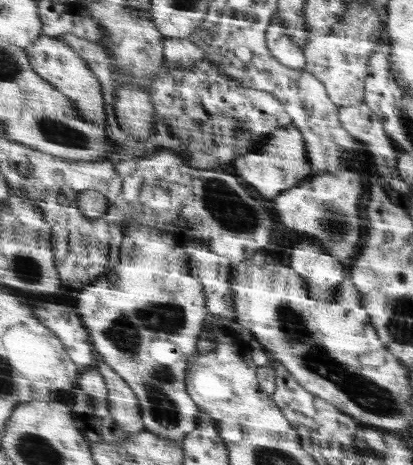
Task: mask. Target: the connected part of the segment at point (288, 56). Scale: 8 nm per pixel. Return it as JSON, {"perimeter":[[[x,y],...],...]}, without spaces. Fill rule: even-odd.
{"perimeter":[[[278,17],[268,32],[268,43],[273,55],[289,68],[303,69],[307,67],[307,56],[301,47],[292,43],[293,37],[289,35],[284,22]]]}

